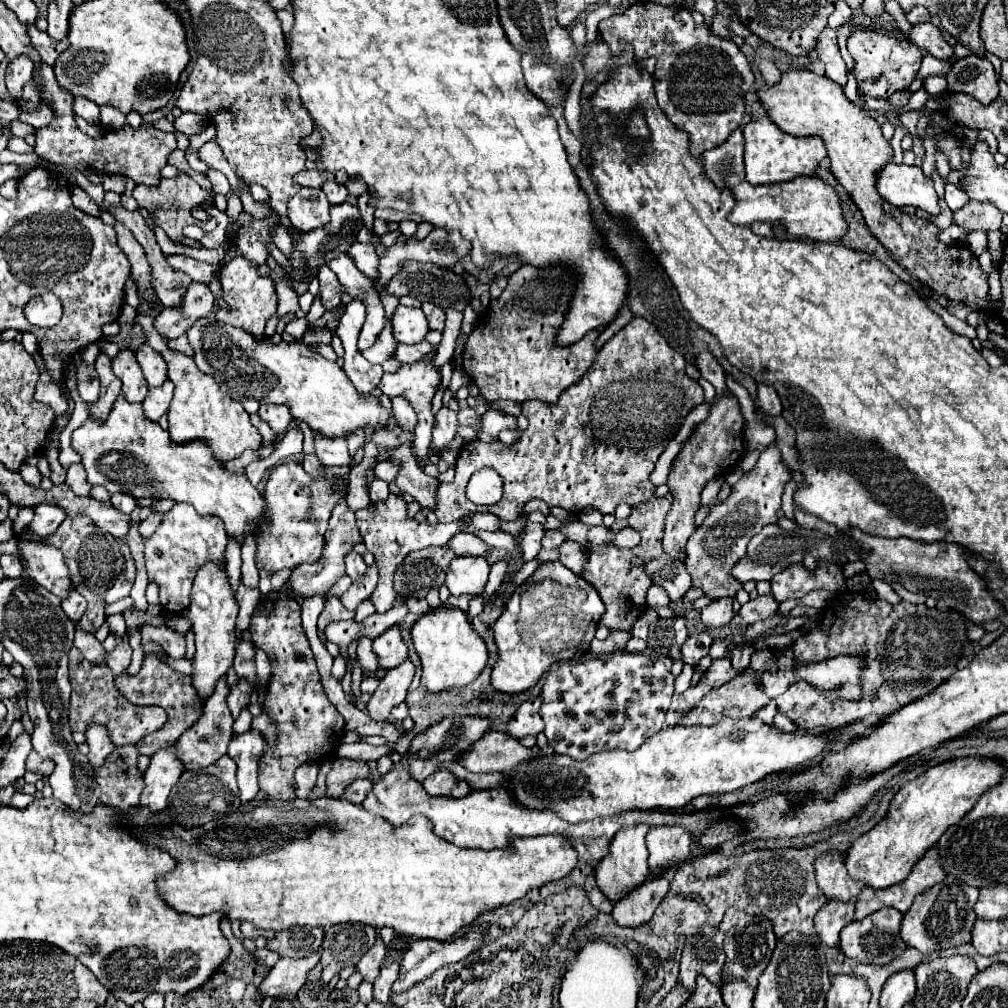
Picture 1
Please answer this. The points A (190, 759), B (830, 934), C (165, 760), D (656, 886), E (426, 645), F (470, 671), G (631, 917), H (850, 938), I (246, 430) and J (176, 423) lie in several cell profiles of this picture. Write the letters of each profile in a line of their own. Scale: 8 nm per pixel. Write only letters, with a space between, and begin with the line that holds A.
A
B
C
D G
E F
H
I J

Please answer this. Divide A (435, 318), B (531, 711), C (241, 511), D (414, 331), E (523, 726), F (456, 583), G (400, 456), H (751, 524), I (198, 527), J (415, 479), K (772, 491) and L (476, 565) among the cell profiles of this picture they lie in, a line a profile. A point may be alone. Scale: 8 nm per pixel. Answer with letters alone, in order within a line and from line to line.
A
B E
C
D
F L
G J
H K
I

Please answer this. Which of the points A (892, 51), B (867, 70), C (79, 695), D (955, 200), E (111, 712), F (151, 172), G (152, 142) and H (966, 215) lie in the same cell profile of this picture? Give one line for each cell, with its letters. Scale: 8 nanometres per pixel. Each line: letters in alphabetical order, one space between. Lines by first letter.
A B
C E
D
F G
H

